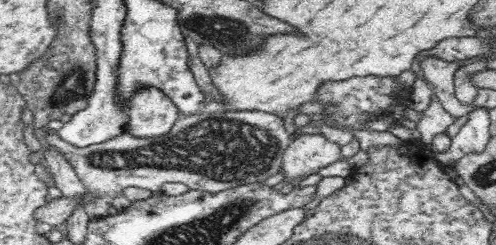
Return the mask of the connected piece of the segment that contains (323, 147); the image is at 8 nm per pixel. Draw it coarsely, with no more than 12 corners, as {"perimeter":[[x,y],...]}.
{"perimeter":[[321,134],[293,138],[282,156],[285,182],[345,157]]}

